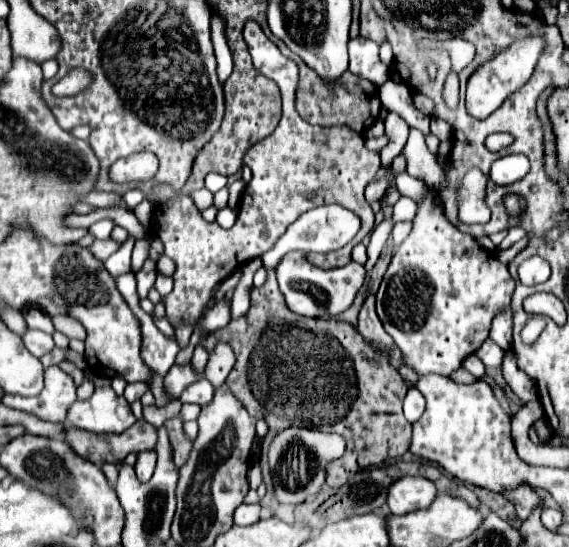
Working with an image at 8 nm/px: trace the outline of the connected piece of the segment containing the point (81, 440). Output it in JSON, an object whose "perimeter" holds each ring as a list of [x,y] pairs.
{"perimeter":[[[137,420],[123,434],[89,434],[85,430],[67,428],[65,440],[77,454],[89,458],[95,464],[117,464],[131,452],[155,450],[157,444],[157,428],[145,420]]]}

